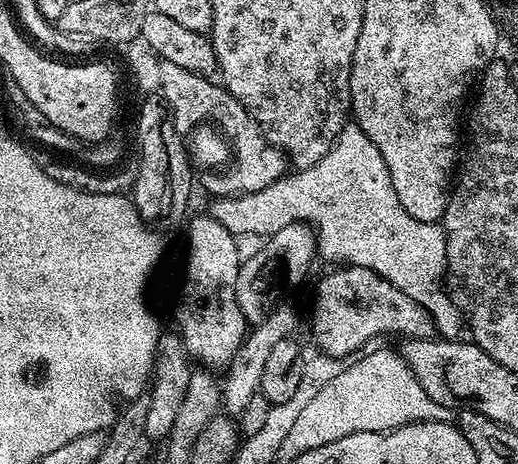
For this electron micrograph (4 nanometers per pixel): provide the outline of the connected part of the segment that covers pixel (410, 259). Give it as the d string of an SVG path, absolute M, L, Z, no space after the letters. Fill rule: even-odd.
M350 121L346 123L345 127L339 133L336 143L330 151L327 152L318 163L306 167L304 169L296 170L292 173L286 174L284 177L276 179L271 185L267 185L267 189L261 189L250 195L234 195L232 197L213 197L210 198L207 213L214 218L223 228L230 231L234 237L241 237L241 235L261 235L260 237L268 237L279 232L291 222L303 222L311 225L313 231L316 232L316 254L322 259L325 258L327 262L333 263L329 265L345 264L355 267L366 267L375 273L379 273L379 277L383 277L387 281L391 281L391 285L395 285L395 289L403 289L403 293L407 293L407 297L411 297L411 301L419 301L419 305L423 305L433 318L433 326L436 334L443 339L460 340L463 335L463 320L461 317L461 310L455 305L453 298L449 296L449 288L447 286L447 276L445 274L445 258L447 257L447 249L445 248L445 229L440 222L424 223L415 217L411 217L411 213L407 213L407 209L403 209L403 205L399 205L399 197L395 197L395 189L391 185L391 177L387 165L383 161L383 153L379 153L379 149L375 149L375 145L371 141L371 137L367 137L367 133L363 133L363 129L357 127L356 122Z

